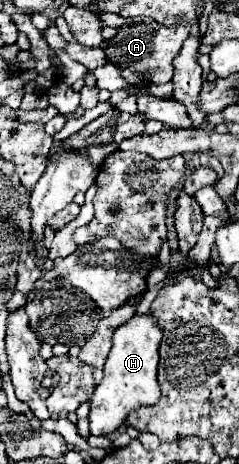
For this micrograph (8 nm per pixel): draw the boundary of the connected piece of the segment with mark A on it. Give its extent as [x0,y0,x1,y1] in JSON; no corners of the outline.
[104,17,186,85]

